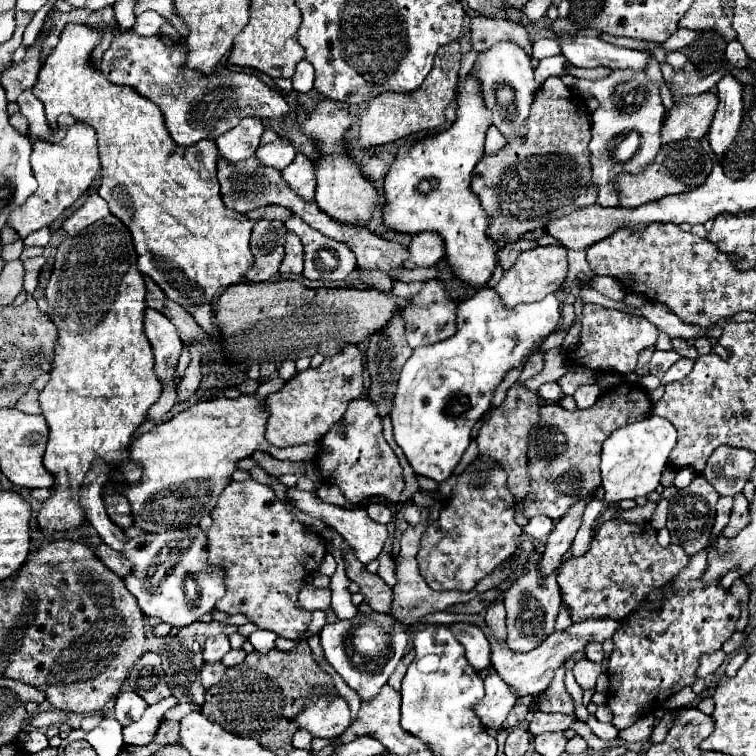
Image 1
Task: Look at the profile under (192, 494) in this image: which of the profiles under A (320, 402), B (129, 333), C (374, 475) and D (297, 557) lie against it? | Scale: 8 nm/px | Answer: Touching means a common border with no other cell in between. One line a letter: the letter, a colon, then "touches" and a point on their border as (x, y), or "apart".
A: touches (276, 445)
B: touches (134, 462)
C: touches (317, 451)
D: touches (218, 497)

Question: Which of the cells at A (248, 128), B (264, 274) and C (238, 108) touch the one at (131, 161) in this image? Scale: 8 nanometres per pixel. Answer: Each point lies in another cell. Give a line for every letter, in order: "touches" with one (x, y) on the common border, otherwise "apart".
A: touches (216, 148)
B: touches (250, 251)
C: touches (158, 108)

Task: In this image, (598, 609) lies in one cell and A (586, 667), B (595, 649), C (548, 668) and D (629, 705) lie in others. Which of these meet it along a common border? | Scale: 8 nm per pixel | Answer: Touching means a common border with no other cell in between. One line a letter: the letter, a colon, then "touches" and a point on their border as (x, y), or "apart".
A: apart
B: apart
C: touches (599, 618)
D: touches (678, 571)

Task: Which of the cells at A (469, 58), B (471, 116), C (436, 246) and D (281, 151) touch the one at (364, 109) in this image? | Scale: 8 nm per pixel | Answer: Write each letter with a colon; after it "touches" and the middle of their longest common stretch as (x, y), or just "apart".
A: touches (460, 67)
B: touches (455, 89)
C: apart
D: apart

